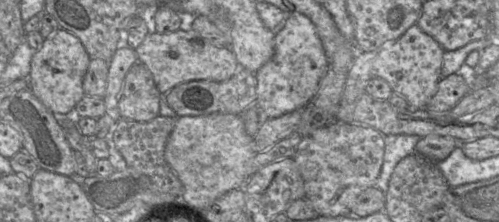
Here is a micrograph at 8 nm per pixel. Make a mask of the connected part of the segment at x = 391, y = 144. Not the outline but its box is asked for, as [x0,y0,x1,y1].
[375,135,420,192]

